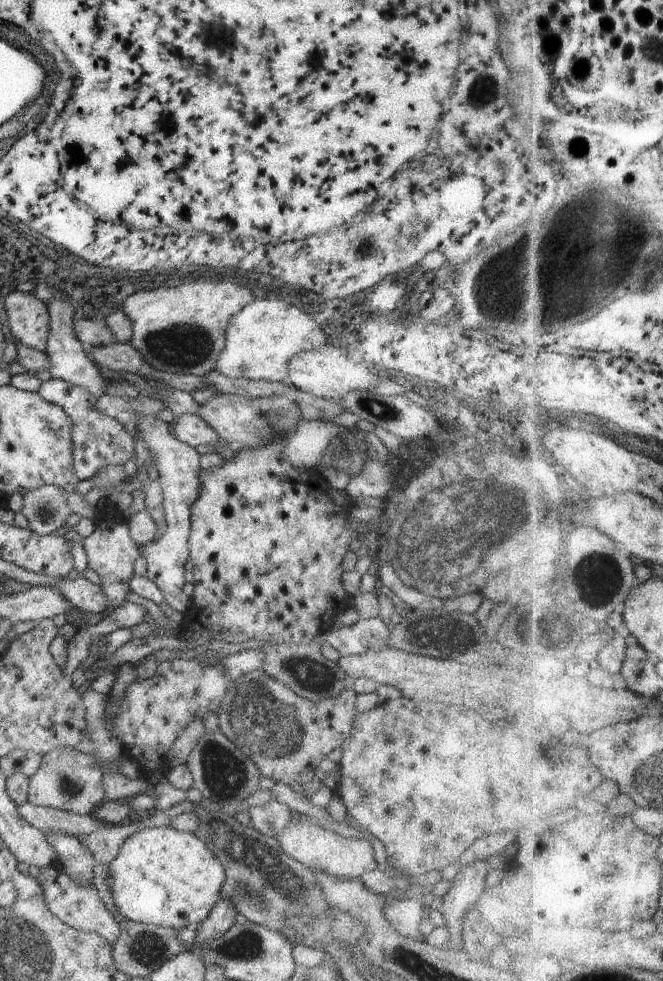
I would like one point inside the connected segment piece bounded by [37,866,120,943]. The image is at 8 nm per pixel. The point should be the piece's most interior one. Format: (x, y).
(78, 905)

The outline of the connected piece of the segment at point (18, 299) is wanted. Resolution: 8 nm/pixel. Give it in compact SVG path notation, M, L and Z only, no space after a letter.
M11 291L4 300L8 326L19 344L45 352L49 312L45 301L32 293Z

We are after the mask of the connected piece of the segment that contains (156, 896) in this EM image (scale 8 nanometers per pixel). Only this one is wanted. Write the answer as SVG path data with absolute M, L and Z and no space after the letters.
M170 826L146 827L128 836L114 860L108 864L108 870L114 904L122 916L139 923L170 927L178 931L184 926L190 927L192 922L203 922L221 900L220 888L225 878L225 868L201 838Z

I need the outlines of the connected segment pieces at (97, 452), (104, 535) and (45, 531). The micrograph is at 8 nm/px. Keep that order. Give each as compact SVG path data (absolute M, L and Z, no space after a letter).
M52 378L42 383L37 394L40 394L46 402L60 406L74 424L72 470L78 480L91 479L102 469L116 465L125 466L129 460L136 460L131 428L122 426L115 418L98 411L95 406L98 400L88 390L72 386L66 380Z
M107 501L99 502L98 520L95 522L95 531L83 540L83 547L87 556L89 568L100 576L100 587L108 598L106 612L112 612L127 600L130 580L135 575L134 563L141 556L140 547L132 540L129 526L121 518L121 514Z
M56 484L28 490L22 498L21 513L32 532L38 536L50 536L61 527L72 514L68 506L68 491Z

